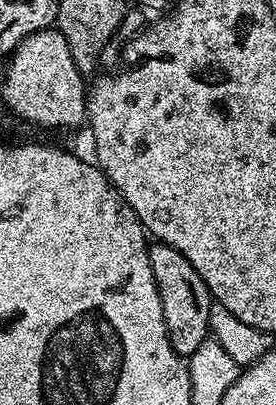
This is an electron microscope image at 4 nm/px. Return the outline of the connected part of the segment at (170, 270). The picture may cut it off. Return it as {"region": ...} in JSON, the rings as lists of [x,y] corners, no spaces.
{"region":[[[160,242],[150,243],[149,257],[151,258],[151,274],[155,274],[155,286],[159,290],[159,302],[163,306],[163,322],[167,326],[167,338],[173,349],[177,351],[177,355],[187,358],[195,354],[195,350],[199,350],[199,346],[203,346],[205,340],[210,339],[209,308],[215,301],[209,295],[203,278],[195,274],[195,266],[191,266],[191,262],[187,262],[187,258],[183,258],[183,254],[175,250],[175,246],[167,246]]]}

